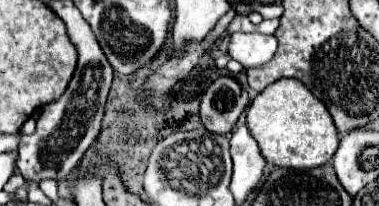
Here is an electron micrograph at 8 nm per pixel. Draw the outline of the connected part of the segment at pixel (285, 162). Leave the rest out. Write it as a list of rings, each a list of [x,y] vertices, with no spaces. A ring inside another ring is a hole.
[[[281,78],[255,96],[247,108],[247,128],[259,144],[265,162],[275,168],[307,170],[323,166],[331,160],[339,144],[337,128],[323,102],[295,78]]]

